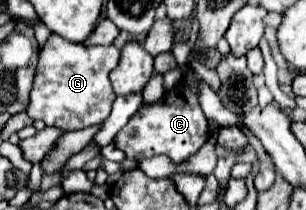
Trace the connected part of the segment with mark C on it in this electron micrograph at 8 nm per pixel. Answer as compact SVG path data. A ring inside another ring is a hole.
M178 89L168 91L162 101L154 105L144 105L128 123L122 131L118 131L116 137L116 147L124 151L128 159L142 161L154 155L168 155L174 163L180 163L194 155L204 143L208 141L208 121L206 115L202 113L198 99L196 99L196 89L182 89L178 95Z

